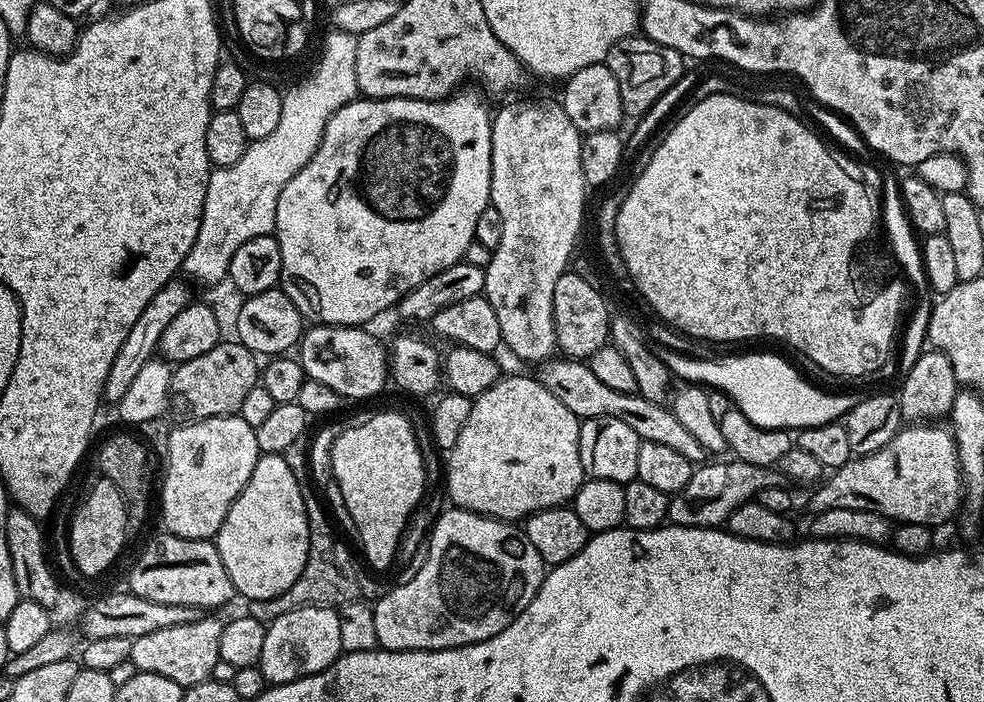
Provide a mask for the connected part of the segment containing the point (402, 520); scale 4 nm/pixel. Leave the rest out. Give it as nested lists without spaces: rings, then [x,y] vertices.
[[[376,412],[369,420],[338,433],[332,444],[332,476],[336,479],[340,500],[356,527],[365,562],[376,572],[386,571],[395,562],[408,519],[424,496],[424,456],[411,422],[400,412]]]

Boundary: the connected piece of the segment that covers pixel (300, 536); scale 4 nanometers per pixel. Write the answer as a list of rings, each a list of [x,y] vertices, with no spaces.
[[[281,453],[260,455],[254,466],[254,474],[250,474],[250,482],[246,482],[230,506],[224,525],[214,537],[214,543],[222,558],[222,566],[226,566],[226,574],[230,574],[233,589],[239,595],[241,592],[245,601],[278,598],[290,590],[294,582],[298,582],[298,574],[302,574],[302,566],[306,566],[310,550],[310,526],[306,518],[306,506],[302,502],[302,490],[298,490],[298,482]]]

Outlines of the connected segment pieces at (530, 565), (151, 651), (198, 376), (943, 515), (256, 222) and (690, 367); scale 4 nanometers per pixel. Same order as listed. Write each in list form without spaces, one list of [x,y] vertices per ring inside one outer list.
[[[449,507],[449,512],[444,512],[436,520],[432,528],[432,537],[428,540],[428,553],[420,564],[420,569],[409,578],[405,584],[392,588],[380,601],[375,601],[372,613],[374,614],[374,630],[378,630],[378,645],[381,649],[390,652],[437,652],[443,648],[461,648],[467,644],[477,644],[486,638],[494,638],[523,610],[534,598],[534,594],[540,589],[540,583],[546,575],[544,559],[534,550],[534,546],[524,535],[523,531],[515,523],[506,520],[497,520],[494,516],[484,516],[480,512],[469,512],[467,508]]]
[[[201,615],[198,622],[186,622],[186,626],[169,626],[166,630],[154,630],[154,634],[142,634],[132,641],[132,661],[137,670],[150,674],[162,674],[182,686],[202,684],[211,677],[214,666],[221,660],[218,642],[222,642],[225,621],[215,620],[215,615]]]
[[[221,342],[214,350],[190,358],[190,362],[175,365],[168,391],[171,415],[181,416],[184,422],[205,420],[215,416],[237,415],[246,394],[258,383],[257,357],[239,342]]]
[[[904,426],[899,432],[882,446],[882,450],[874,450],[865,456],[857,456],[848,460],[840,468],[835,469],[815,489],[816,492],[808,500],[808,508],[812,514],[828,510],[860,510],[874,511],[887,517],[889,521],[903,524],[924,524],[937,526],[944,524],[959,508],[962,508],[964,480],[960,476],[960,463],[956,440],[947,427]]]
[[[329,31],[329,36],[324,40],[324,49],[320,52],[320,61],[316,64],[312,76],[305,78],[301,84],[293,86],[289,92],[283,93],[282,115],[278,117],[278,127],[266,138],[251,141],[248,149],[234,162],[234,166],[225,168],[213,167],[208,174],[206,198],[202,218],[198,226],[198,238],[184,259],[183,275],[193,276],[200,284],[220,284],[228,280],[230,258],[234,258],[234,250],[242,246],[242,242],[250,242],[250,238],[270,236],[276,230],[276,199],[282,194],[286,182],[314,158],[326,130],[326,122],[330,122],[332,115],[342,106],[357,99],[356,87],[356,41],[357,37],[347,32]]]
[[[672,348],[659,349],[657,356],[677,381],[707,386],[717,392],[725,392],[729,401],[740,409],[750,422],[763,428],[799,430],[831,424],[847,417],[857,397],[835,396],[815,388],[794,365],[780,356],[768,352],[748,352],[745,356],[724,356],[721,360],[695,360]]]

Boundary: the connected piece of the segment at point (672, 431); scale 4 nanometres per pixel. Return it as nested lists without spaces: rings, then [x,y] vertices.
[[[549,358],[539,365],[538,378],[576,417],[581,420],[590,417],[620,417],[622,421],[626,422],[626,426],[633,427],[634,432],[641,440],[661,442],[665,446],[673,447],[678,454],[693,462],[705,459],[706,453],[702,442],[698,442],[683,428],[681,422],[667,405],[646,400],[636,392],[616,391],[610,386],[603,385],[585,361],[571,358],[556,359]]]

